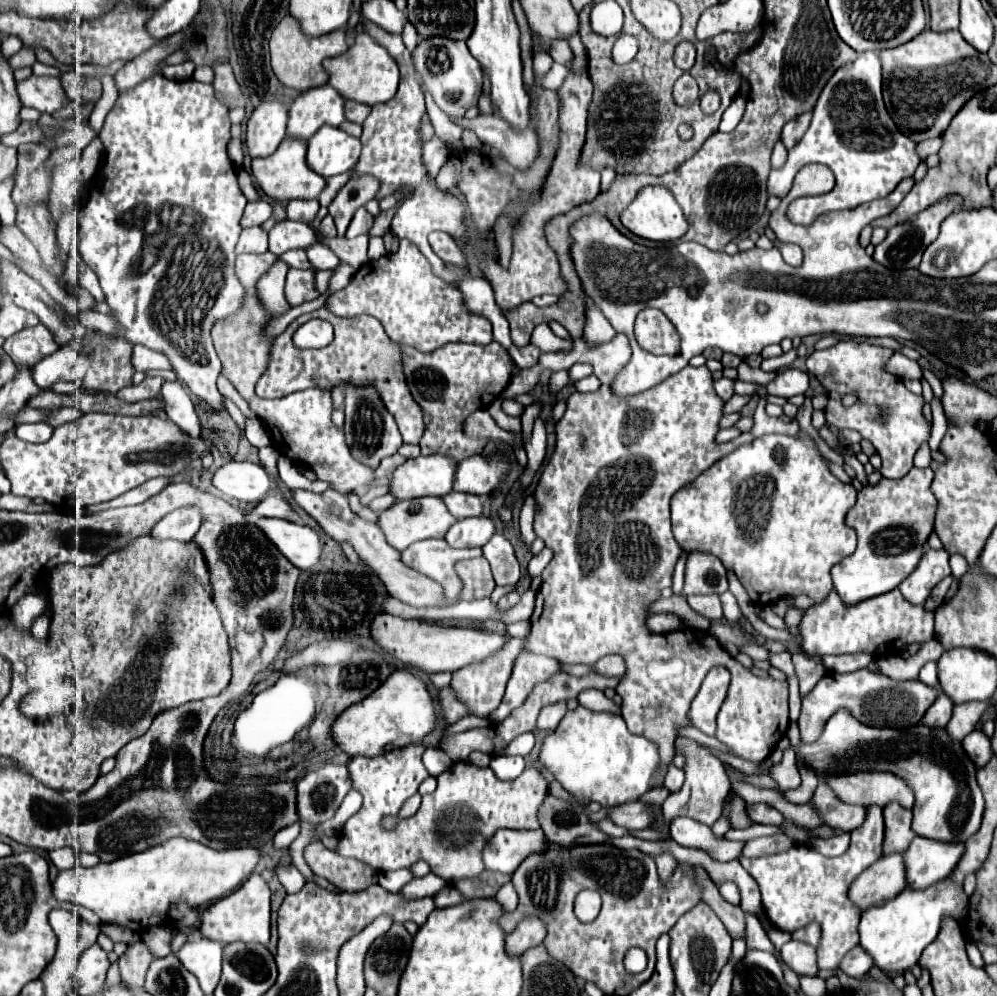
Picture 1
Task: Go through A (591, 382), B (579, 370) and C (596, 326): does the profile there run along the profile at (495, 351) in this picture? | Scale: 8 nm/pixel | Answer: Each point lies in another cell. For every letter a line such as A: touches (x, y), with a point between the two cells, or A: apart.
A: apart
B: apart
C: apart

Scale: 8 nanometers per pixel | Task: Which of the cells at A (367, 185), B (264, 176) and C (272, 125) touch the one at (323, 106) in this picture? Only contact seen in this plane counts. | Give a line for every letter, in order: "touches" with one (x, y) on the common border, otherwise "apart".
A: apart
B: touches (296, 138)
C: touches (287, 120)

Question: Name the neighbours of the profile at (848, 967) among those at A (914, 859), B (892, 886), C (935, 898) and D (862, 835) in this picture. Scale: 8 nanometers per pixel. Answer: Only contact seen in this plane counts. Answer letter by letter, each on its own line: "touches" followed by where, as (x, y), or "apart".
A: apart
B: apart
C: touches (866, 953)
D: touches (844, 955)

